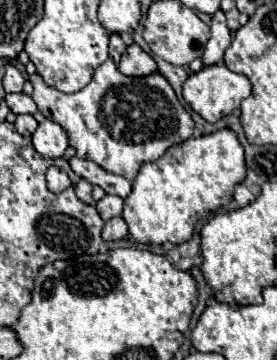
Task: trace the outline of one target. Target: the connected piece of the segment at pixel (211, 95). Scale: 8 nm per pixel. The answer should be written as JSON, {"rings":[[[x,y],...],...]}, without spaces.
{"rings":[[[206,65],[198,73],[192,73],[182,87],[186,103],[210,123],[216,123],[224,115],[230,115],[236,107],[240,107],[240,103],[250,95],[250,91],[252,91],[250,79],[242,73],[230,71],[226,65]]]}

